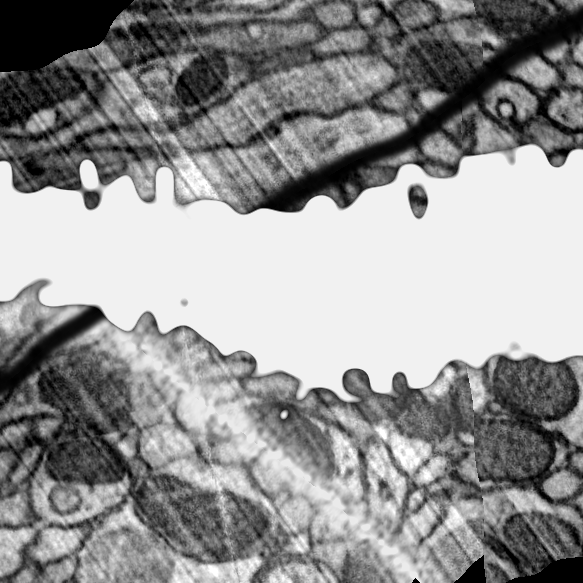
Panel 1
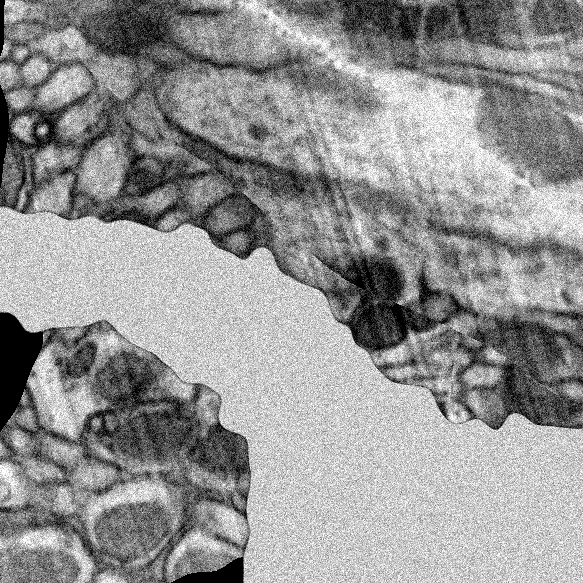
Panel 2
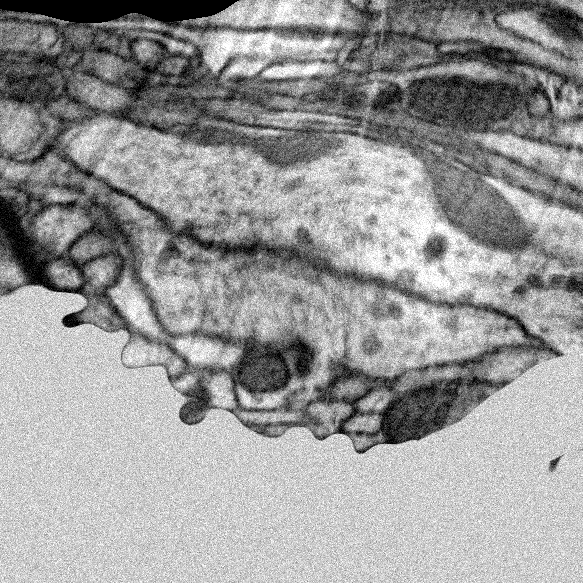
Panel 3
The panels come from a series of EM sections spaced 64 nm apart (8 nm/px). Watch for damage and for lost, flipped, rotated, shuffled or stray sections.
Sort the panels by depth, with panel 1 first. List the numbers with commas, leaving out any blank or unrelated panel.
1, 2, 3

